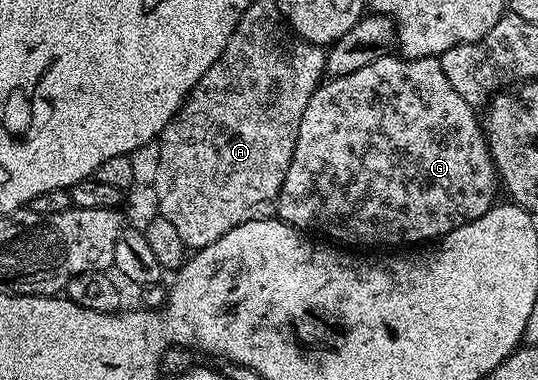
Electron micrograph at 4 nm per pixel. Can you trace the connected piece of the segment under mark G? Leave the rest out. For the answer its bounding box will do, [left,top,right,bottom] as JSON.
[275,55,498,247]

